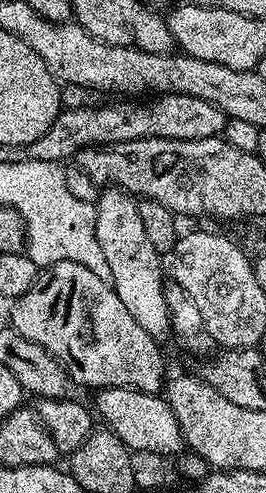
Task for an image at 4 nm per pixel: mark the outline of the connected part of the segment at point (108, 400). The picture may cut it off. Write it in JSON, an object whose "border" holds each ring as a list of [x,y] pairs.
{"border":[[[102,389],[96,394],[95,413],[130,451],[155,451],[173,455],[182,448],[181,428],[164,396],[140,393],[138,389]]]}

